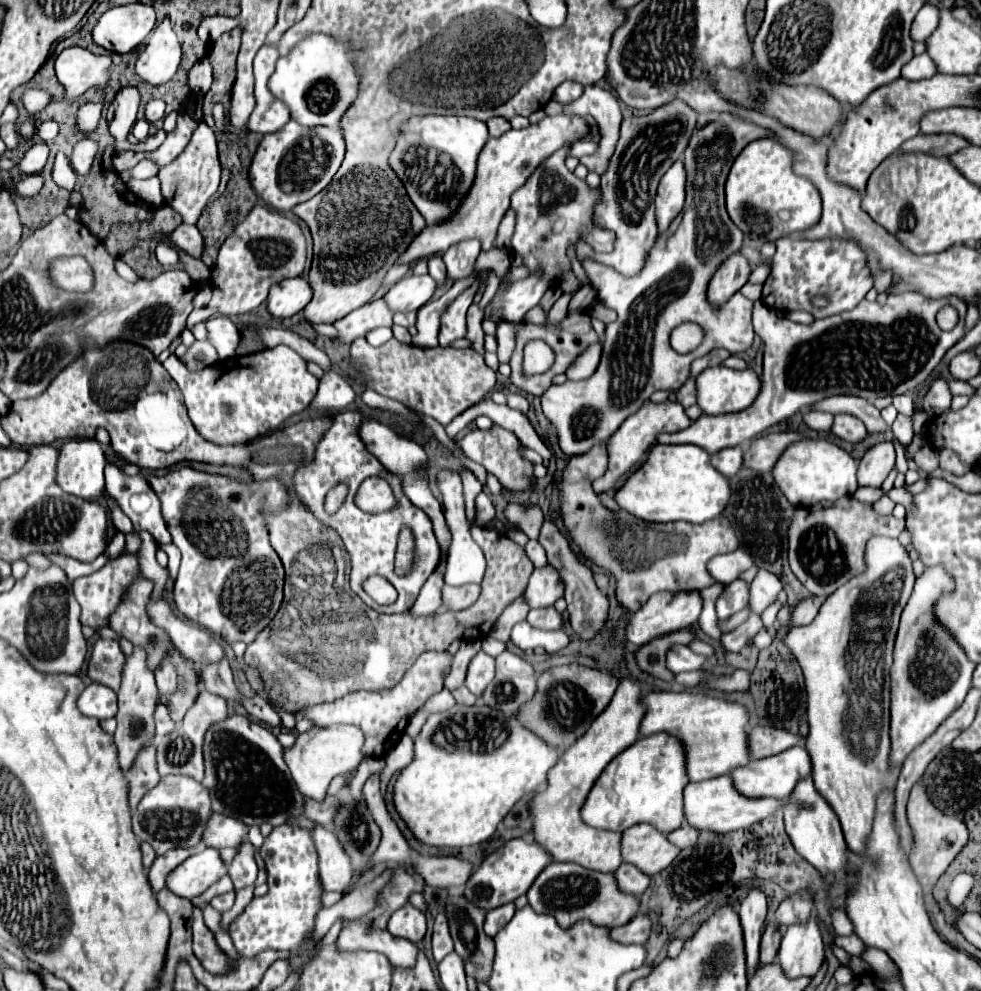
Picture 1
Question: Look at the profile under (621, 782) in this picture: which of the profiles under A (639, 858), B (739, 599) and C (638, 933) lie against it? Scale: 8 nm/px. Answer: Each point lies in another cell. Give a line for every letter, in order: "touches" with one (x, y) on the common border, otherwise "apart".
A: touches (647, 823)
B: apart
C: apart

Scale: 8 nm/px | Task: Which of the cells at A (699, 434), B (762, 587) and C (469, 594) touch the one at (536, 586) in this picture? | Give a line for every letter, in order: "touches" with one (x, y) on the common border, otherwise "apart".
A: apart
B: apart
C: apart

